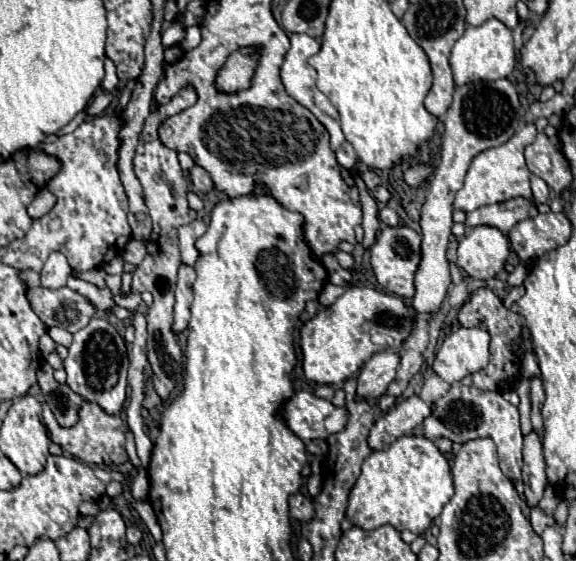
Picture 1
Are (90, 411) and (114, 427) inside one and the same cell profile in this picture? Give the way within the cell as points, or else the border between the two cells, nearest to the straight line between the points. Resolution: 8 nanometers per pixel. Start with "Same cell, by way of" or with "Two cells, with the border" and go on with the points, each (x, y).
Same cell, by way of (103, 417)

